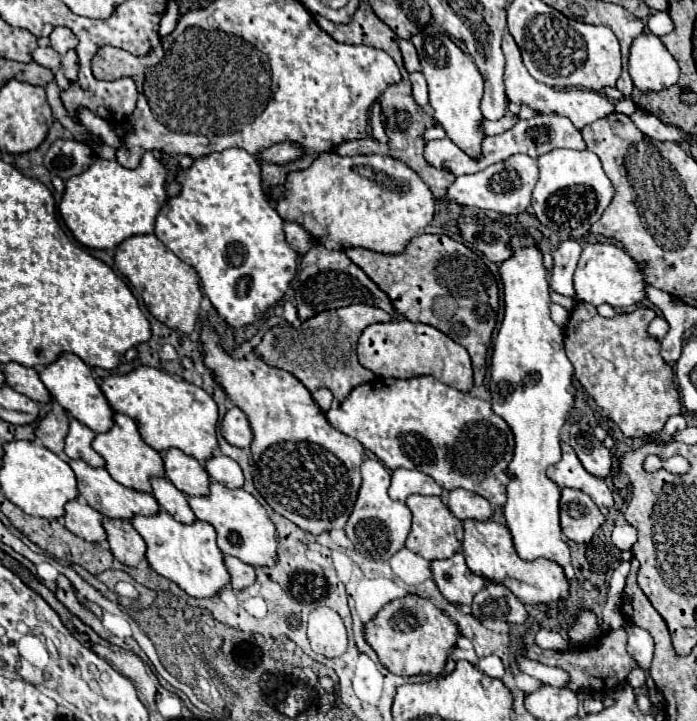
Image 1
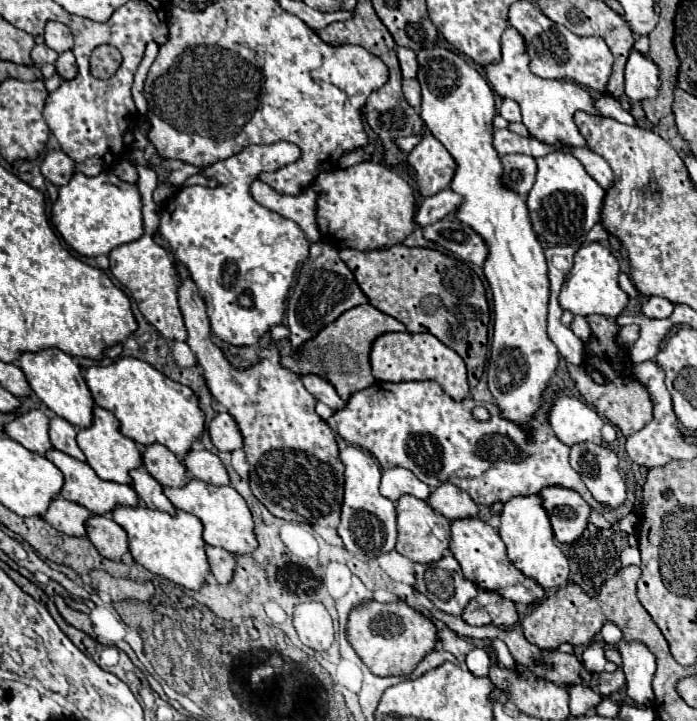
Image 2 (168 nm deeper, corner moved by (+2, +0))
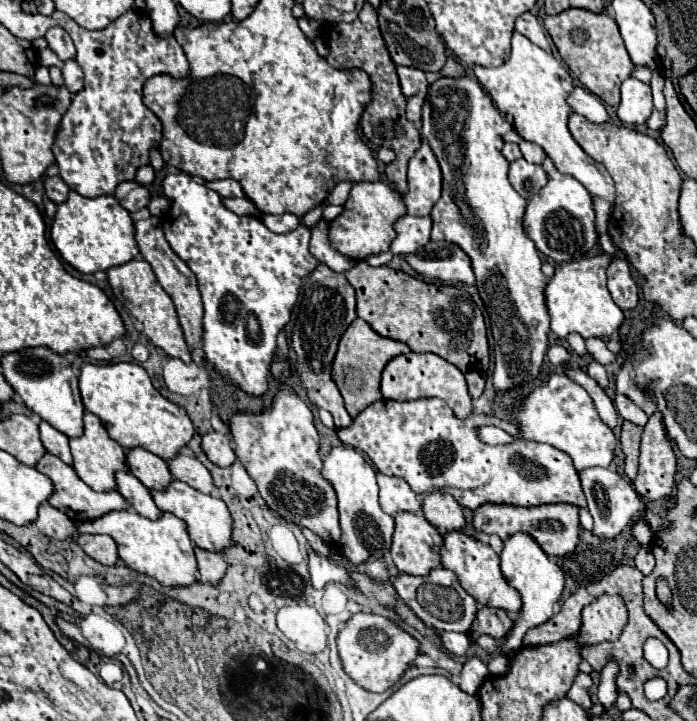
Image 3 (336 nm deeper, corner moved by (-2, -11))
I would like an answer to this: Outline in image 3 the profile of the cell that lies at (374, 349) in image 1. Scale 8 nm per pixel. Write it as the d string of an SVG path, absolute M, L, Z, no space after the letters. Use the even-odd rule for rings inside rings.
M407 352L391 358L381 376L381 392L383 398L399 400L399 402L437 396L449 404L449 408L455 412L457 418L467 418L471 414L471 396L467 392L467 382L463 372L451 362L431 352L423 352L423 354Z

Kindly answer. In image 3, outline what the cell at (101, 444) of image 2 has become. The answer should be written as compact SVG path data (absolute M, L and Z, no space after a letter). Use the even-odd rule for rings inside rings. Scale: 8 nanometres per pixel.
M85 412L85 432L79 438L71 438L71 454L73 454L73 468L79 474L79 478L89 484L95 492L111 492L117 490L117 480L115 480L115 472L119 470L129 470L127 466L127 456L125 450L109 438L103 422L91 414Z

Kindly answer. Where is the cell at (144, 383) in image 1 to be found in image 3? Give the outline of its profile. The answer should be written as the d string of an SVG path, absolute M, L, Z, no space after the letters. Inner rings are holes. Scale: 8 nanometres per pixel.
M135 362L83 364L79 390L85 408L101 418L109 436L125 450L139 446L163 460L171 460L183 446L187 446L187 442L195 434L193 422L185 408L161 396L159 390L155 390L145 368Z

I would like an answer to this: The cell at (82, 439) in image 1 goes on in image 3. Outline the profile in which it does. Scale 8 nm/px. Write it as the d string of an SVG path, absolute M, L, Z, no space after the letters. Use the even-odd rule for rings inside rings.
M47 422L39 424L39 432L41 432L41 442L43 442L45 450L55 454L57 458L61 458L65 464L71 466L73 464L73 456L71 456L71 448L69 448L69 438L63 432L55 430Z

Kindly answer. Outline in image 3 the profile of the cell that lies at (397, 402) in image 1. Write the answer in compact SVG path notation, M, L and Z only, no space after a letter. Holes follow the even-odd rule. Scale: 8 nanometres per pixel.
M419 398L419 400L377 400L371 406L367 406L359 416L353 420L351 426L337 430L339 440L345 446L351 446L355 450L361 450L369 456L373 466L387 476L399 476L407 480L407 484L419 494L431 494L431 492L449 492L461 506L469 510L477 510L483 504L513 504L513 506L541 506L541 504L557 504L557 502L569 502L579 508L587 506L587 500L583 496L583 488L579 482L579 474L573 466L573 460L549 446L535 440L515 438L511 444L501 446L489 446L483 444L477 438L477 428L483 424L495 424L503 428L505 432L519 436L519 426L507 420L501 420L497 416L487 414L471 414L465 420L459 420L453 410L445 404L441 398Z

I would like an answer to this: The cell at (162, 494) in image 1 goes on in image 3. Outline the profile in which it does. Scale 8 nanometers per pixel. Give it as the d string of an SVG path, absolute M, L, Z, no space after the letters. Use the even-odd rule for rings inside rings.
M117 472L117 486L119 492L123 494L123 498L135 508L135 512L139 512L141 516L149 518L149 520L157 520L163 512L157 508L149 488L145 488L131 472Z

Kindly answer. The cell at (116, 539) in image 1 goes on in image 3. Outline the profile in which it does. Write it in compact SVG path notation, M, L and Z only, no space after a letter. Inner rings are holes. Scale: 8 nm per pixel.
M81 534L77 544L85 550L87 556L91 556L93 560L97 560L105 566L115 566L119 560L117 544L107 534Z

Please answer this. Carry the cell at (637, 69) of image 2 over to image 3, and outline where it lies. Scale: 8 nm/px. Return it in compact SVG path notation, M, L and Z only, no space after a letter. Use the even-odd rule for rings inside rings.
M629 76L621 84L621 104L617 108L617 116L623 124L641 126L653 112L653 96L651 86Z

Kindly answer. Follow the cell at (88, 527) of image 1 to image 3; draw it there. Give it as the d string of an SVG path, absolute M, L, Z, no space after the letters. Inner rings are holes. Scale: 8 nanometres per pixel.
M41 504L39 518L35 520L37 528L55 540L71 540L77 534L77 522L73 522L67 514L53 508L51 504Z

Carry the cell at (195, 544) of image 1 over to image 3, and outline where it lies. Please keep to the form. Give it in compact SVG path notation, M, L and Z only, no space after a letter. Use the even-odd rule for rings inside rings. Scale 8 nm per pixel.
M117 510L109 512L101 518L87 520L77 526L77 534L72 540L77 541L79 535L89 534L109 534L119 548L119 558L125 560L125 564L145 576L151 576L159 580L163 586L169 588L179 588L179 586L191 586L197 582L197 560L195 560L195 544L189 538L187 524L165 512L159 520L149 520L133 510Z

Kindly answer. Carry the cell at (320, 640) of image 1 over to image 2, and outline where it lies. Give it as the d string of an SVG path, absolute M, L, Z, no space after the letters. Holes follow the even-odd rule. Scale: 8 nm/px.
M307 601L295 605L293 627L301 643L313 651L325 651L333 643L333 621L323 603Z

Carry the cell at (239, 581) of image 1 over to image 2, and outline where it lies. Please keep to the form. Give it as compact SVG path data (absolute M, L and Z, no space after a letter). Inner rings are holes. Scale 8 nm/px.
M207 547L207 559L211 565L211 575L217 583L229 583L235 569L235 557L219 547Z

